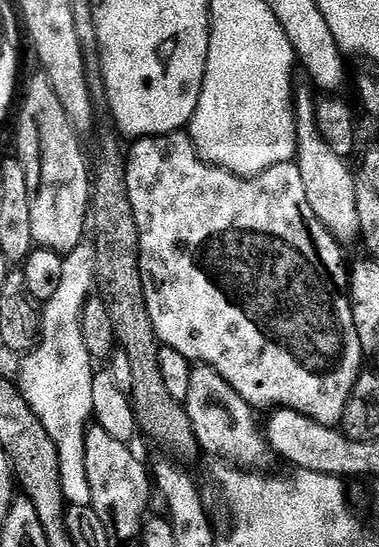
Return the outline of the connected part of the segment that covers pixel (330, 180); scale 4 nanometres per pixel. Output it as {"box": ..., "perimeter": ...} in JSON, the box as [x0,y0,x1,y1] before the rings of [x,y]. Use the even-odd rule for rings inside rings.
{"box":[294,83,361,246],"perimeter":[[[297,83],[294,88],[294,107],[296,110],[296,154],[294,163],[300,168],[302,186],[306,186],[306,202],[310,202],[310,210],[322,222],[324,229],[339,240],[341,245],[348,246],[351,240],[361,239],[358,202],[356,195],[358,186],[348,169],[349,161],[343,156],[334,154],[318,134],[316,125],[316,105],[314,103],[314,88],[311,83]]]}

